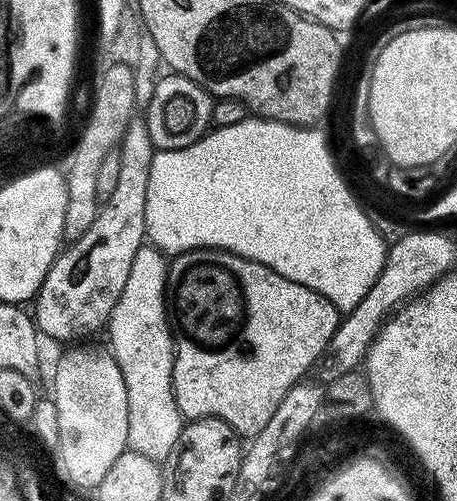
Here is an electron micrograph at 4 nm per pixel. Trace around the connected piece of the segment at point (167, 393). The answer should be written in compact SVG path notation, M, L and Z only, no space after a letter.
M144 247L137 251L137 255L133 255L133 267L129 271L129 279L125 283L125 291L121 291L121 299L117 299L117 303L111 312L109 322L109 330L111 329L111 343L109 350L115 357L118 367L121 369L121 375L124 376L125 389L128 392L128 441L127 444L132 450L141 455L145 455L149 459L153 459L156 463L162 462L173 451L173 443L177 443L177 435L182 431L185 424L185 418L180 413L177 403L175 402L175 392L173 391L173 363L175 362L175 342L173 340L173 325L169 320L169 301L165 294L168 292L167 287L167 271L169 265L165 260L164 254L154 247Z

